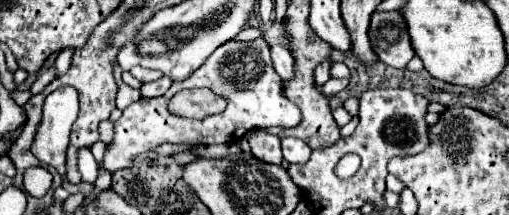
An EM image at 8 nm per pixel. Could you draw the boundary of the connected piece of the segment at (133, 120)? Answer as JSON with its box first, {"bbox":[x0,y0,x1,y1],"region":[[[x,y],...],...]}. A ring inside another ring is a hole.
{"bbox":[104,38,302,172],"region":[[[256,38],[254,42],[234,42],[222,44],[216,48],[216,52],[206,60],[202,68],[198,68],[190,78],[182,82],[172,82],[168,92],[158,98],[140,98],[138,102],[130,104],[122,118],[116,122],[116,134],[114,142],[106,148],[104,156],[104,168],[108,172],[118,172],[132,168],[134,158],[156,150],[164,142],[184,142],[194,146],[210,146],[210,144],[230,144],[236,142],[236,138],[242,138],[250,130],[258,128],[294,128],[302,120],[300,110],[296,104],[292,104],[280,88],[280,76],[272,68],[270,60],[270,46],[266,40]],[[184,88],[210,88],[216,94],[224,96],[228,100],[228,108],[222,114],[208,116],[204,120],[188,120],[180,116],[172,116],[168,112],[170,98],[184,90]]]}

